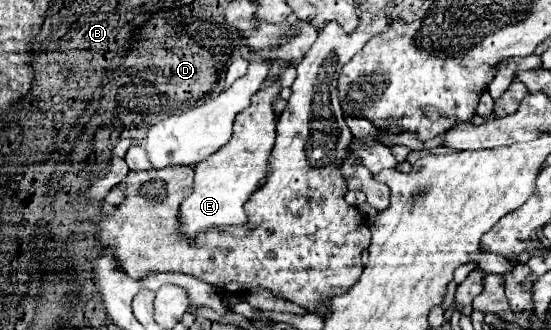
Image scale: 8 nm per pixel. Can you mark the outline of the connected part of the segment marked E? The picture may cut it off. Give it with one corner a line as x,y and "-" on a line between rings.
279,84
261,88
251,98
251,106
237,114
233,126
235,132
229,144
195,166
193,192
179,206
179,232
185,238
197,238
197,234
207,228
245,226
249,222
245,204
267,176
269,156
275,142
277,116
273,114
271,104
279,94
279,88

